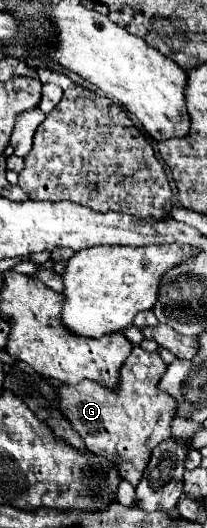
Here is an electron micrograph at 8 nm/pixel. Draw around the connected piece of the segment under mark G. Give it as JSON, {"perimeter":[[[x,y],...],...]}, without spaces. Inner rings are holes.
{"perimeter":[[[135,347],[121,369],[121,383],[115,393],[95,385],[93,381],[83,381],[75,387],[61,387],[61,405],[65,417],[79,431],[89,451],[105,453],[121,475],[133,487],[141,481],[141,475],[149,463],[151,449],[167,437],[171,429],[171,419],[177,411],[177,401],[167,391],[159,389],[159,381],[167,369],[167,363],[159,353],[147,353]]]}

